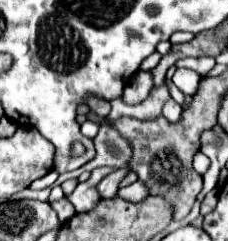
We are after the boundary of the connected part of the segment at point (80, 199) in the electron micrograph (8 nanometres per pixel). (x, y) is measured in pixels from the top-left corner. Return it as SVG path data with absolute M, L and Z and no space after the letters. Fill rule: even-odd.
M100 167L100 169L94 169L90 173L90 179L84 181L84 183L78 183L78 187L74 189L74 193L70 195L70 201L72 205L76 207L76 213L84 213L84 211L90 211L98 201L100 201L100 195L96 191L96 185L110 173L110 167Z

